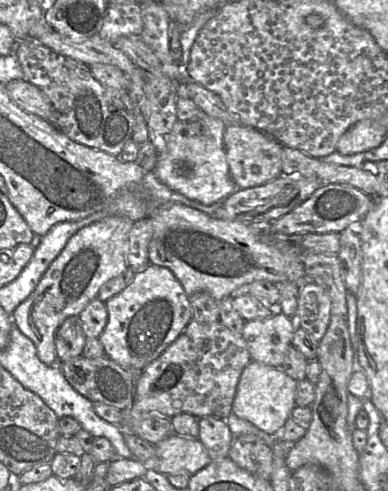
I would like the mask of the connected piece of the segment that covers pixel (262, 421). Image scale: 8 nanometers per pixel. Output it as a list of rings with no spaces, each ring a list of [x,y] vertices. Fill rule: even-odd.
[[[251,360],[241,374],[231,413],[270,436],[279,436],[296,406],[296,388],[297,381],[284,373],[281,368]]]

